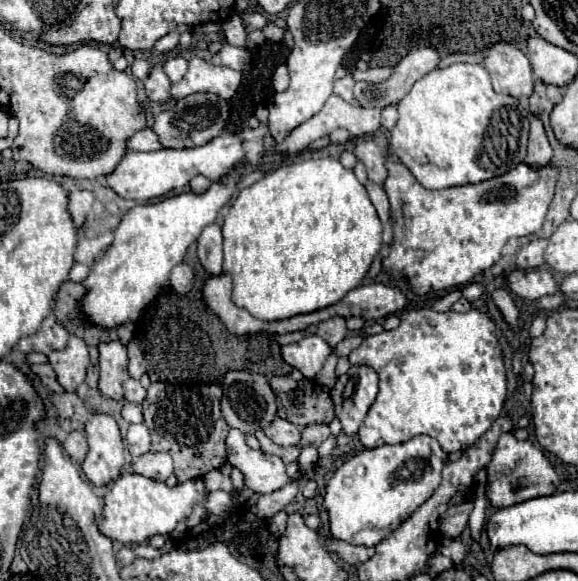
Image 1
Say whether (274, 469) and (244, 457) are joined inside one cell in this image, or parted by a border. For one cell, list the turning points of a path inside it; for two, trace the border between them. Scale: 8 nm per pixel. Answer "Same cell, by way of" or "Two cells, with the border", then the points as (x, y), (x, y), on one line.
Same cell, by way of (260, 470)

